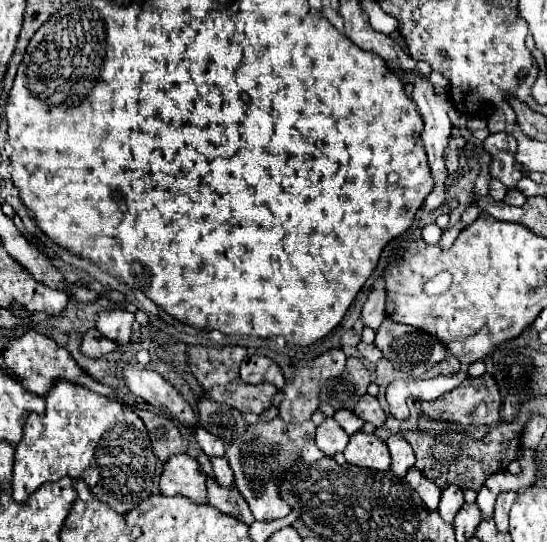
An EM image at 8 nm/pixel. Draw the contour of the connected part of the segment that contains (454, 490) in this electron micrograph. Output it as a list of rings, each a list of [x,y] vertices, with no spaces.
[[[448,486],[446,490],[442,490],[442,498],[440,498],[440,506],[438,506],[438,512],[440,516],[452,524],[456,514],[460,512],[460,508],[464,506],[464,492],[462,488],[458,486]]]

